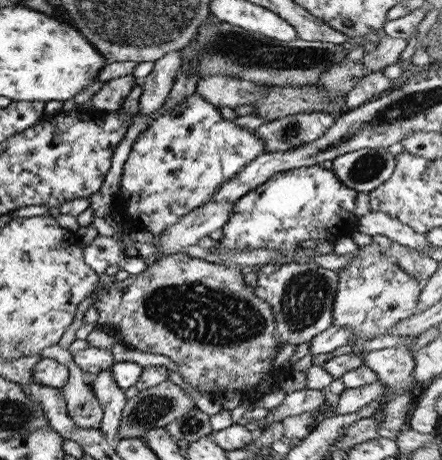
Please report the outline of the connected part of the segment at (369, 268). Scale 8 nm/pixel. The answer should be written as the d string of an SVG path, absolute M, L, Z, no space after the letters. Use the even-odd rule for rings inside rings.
M372 243L358 247L357 255L338 270L331 324L349 328L354 342L362 336L367 336L368 341L384 336L395 324L418 312L423 287L424 284L402 270L401 266L390 263L378 245Z

